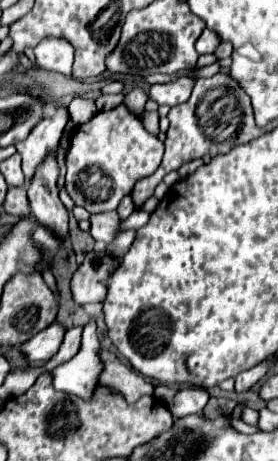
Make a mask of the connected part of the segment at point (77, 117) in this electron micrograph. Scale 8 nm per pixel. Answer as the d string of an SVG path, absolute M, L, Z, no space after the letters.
M74 97L68 105L68 111L70 111L70 117L74 123L82 125L84 121L90 121L90 117L98 111L94 101L92 99L84 99L84 97Z

